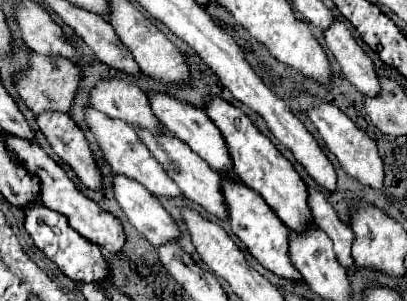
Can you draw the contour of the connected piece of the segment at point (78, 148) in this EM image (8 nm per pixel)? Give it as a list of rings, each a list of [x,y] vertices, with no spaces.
[[[41,111],[35,115],[35,121],[53,151],[75,171],[83,185],[99,189],[99,169],[95,165],[89,143],[83,137],[83,131],[73,123],[73,119],[61,111]]]

